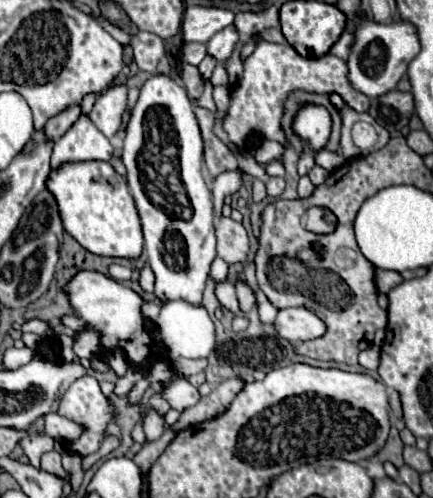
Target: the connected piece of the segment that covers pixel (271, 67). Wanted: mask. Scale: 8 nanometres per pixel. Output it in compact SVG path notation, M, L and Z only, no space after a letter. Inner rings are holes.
M258 41L252 55L244 59L244 77L230 91L230 111L224 119L224 129L230 135L230 139L238 147L248 147L252 135L258 139L260 137L272 139L284 145L286 141L284 141L284 133L280 127L282 101L292 89L304 89L304 91L316 91L316 93L336 91L356 111L368 111L368 103L370 103L370 99L364 93L354 91L352 85L348 83L348 69L342 59L330 53L308 59L308 57L302 57L290 45Z

